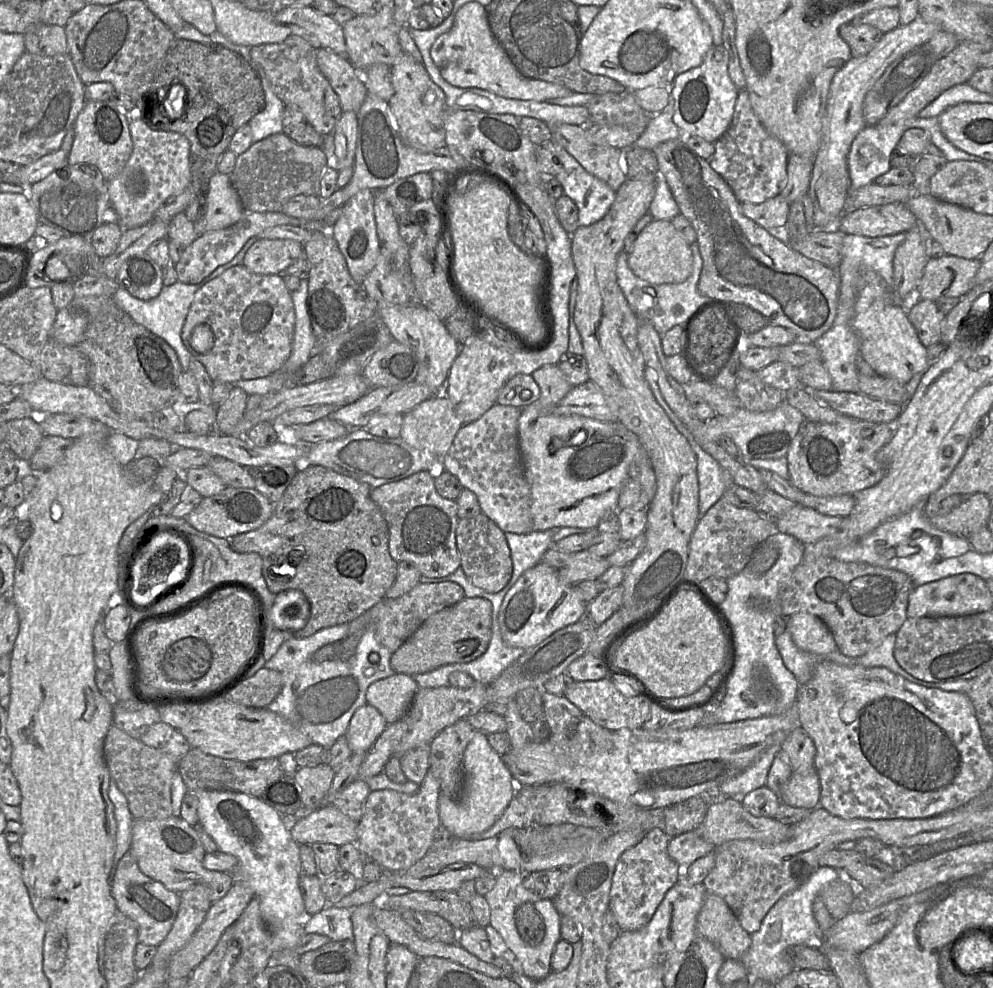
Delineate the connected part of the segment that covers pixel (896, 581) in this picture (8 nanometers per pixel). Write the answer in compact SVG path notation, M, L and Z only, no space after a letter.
M830 557L818 558L816 561L802 560L785 585L781 596L781 608L785 619L800 612L817 616L833 634L837 649L847 657L857 659L901 628L908 618L908 600L914 587L915 584L907 574L893 569L867 563L840 562Z

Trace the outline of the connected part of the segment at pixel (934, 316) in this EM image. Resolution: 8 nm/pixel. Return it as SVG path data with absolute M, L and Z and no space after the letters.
M916 299L909 304L907 316L924 347L941 343L942 321L945 315L933 301Z

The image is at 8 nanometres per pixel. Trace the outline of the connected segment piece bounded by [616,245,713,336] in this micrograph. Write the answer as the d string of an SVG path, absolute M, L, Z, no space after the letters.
M691 245L691 249L693 254L692 273L685 281L678 284L652 284L638 277L630 269L627 261L627 252L622 251L617 257L617 284L629 307L639 322L649 322L661 336L676 325L683 325L683 328L686 328L696 311L713 300L698 291L703 260L698 245Z

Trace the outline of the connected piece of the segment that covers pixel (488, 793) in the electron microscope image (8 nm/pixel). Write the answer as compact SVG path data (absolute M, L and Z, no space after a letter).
M476 731L463 755L464 785L457 798L441 795L438 814L441 824L456 838L469 839L491 827L512 800L515 781L504 763L488 742L487 734Z

